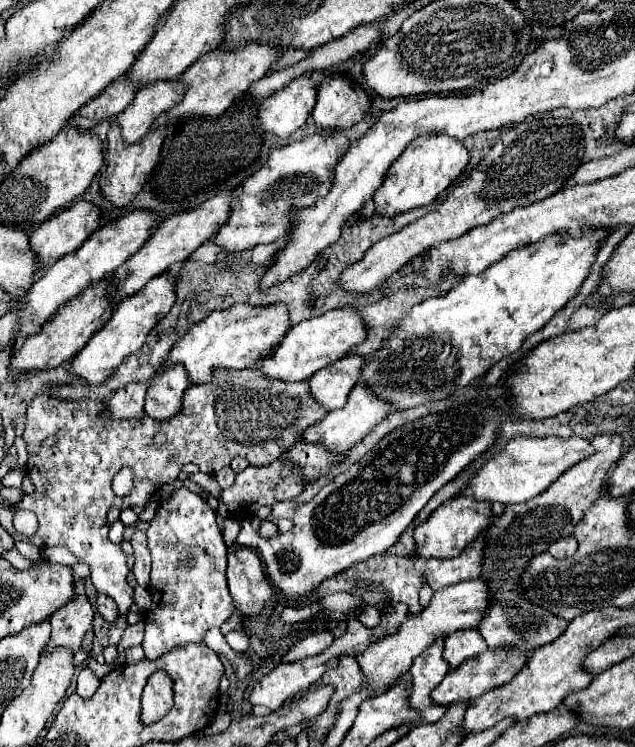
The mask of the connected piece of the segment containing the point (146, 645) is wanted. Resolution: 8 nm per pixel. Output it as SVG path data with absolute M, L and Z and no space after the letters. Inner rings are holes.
M187 488L175 490L165 510L163 500L147 530L151 550L151 610L145 614L143 650L147 660L155 660L175 646L201 642L205 632L221 626L235 610L227 588L227 546L215 520L215 512L195 492ZM163 558L173 564L163 564Z

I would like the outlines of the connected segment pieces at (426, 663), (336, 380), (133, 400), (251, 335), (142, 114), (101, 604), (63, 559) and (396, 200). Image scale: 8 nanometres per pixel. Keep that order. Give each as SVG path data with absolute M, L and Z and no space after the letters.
M437 638L437 642L433 642L425 654L419 654L409 672L413 676L411 706L421 712L421 720L411 722L411 728L421 722L437 722L447 712L447 706L437 706L431 698L433 688L437 688L449 672L449 664L443 658L443 638Z
M347 354L345 358L329 364L309 378L313 398L327 410L339 410L345 406L351 388L355 386L361 366L365 364L363 356Z
M133 382L115 392L115 396L107 402L107 408L113 418L141 418L143 400L147 392L147 382Z
M233 304L227 310L215 310L211 312L205 320L201 320L199 324L195 324L181 340L175 342L175 346L169 352L169 360L161 366L165 368L167 364L185 364L187 374L189 374L189 382L191 384L203 384L203 382L211 382L213 378L213 368L229 368L229 370L243 370L243 368L257 368L257 358L263 358L265 354L269 354L269 350L273 350L273 346L277 346L277 342L281 342L283 334L287 334L291 328L289 324L289 310L285 304L273 304L273 306L249 306L249 304Z
M173 78L173 82L153 82L153 86L141 86L131 106L117 114L125 142L139 142L161 112L167 112L181 102L185 90L187 86L181 82L181 78Z
M97 594L97 600L95 600L95 606L97 606L97 612L107 620L107 622L115 622L117 616L119 616L119 610L117 610L117 604L113 598L109 598L107 594Z
M63 546L46 548L41 552L41 556L47 561L63 564L70 567L78 563L75 555Z
M431 134L429 138L417 138L417 142L409 142L403 150L401 158L393 162L377 194L375 212L383 216L395 216L399 212L407 212L417 206L429 206L439 192L443 192L467 166L469 162L469 148L465 142L453 142L453 138L437 138Z

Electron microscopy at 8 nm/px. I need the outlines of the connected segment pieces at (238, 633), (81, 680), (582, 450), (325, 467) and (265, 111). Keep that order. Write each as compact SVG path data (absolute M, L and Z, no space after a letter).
M233 630L233 632L229 632L225 638L227 638L227 644L229 644L235 652L245 652L245 650L249 648L249 638L247 638L247 634L245 634L243 630Z
M83 668L77 676L77 694L81 698L89 698L99 688L99 678L91 672L91 668Z
M521 436L511 440L503 452L499 452L495 458L491 458L479 474L473 476L469 482L469 494L477 500L489 500L489 502L503 502L503 504L519 504L527 502L529 498L535 498L541 494L541 490L547 490L569 466L575 466L583 458L593 454L593 446L589 440L571 436L571 438L529 438Z
M303 440L295 442L287 450L287 454L295 466L301 466L305 482L313 482L319 480L321 476L327 476L337 464L341 464L347 458L347 452L333 454L331 450L327 450L327 446L319 442L303 442Z
M303 74L285 86L285 90L277 90L277 94L263 100L259 108L261 128L271 130L279 138L289 138L307 122L315 102L317 86L309 74Z

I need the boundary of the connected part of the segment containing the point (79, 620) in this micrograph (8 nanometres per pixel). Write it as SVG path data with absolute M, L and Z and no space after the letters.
M75 578L77 598L71 598L61 610L53 612L51 616L51 638L45 650L53 650L57 646L67 646L73 652L81 648L81 642L87 632L93 630L93 608L85 596L85 582L83 578Z

